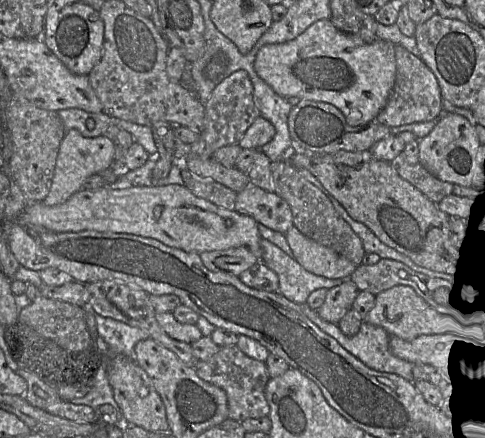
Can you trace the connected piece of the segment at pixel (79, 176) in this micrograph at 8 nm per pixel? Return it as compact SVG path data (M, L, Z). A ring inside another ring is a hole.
M76 129L66 131L59 147L50 190L42 203L55 206L67 201L81 189L87 178L112 167L114 152L113 141L104 136L85 138Z

